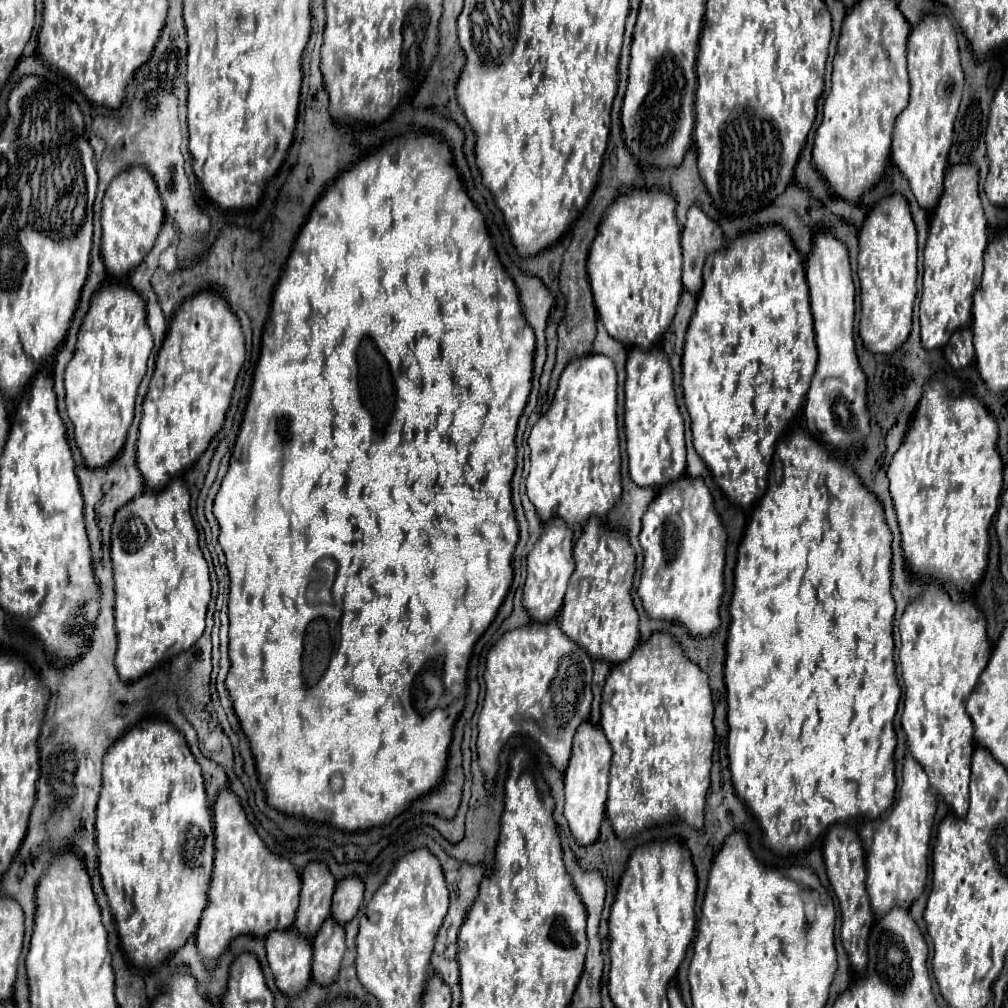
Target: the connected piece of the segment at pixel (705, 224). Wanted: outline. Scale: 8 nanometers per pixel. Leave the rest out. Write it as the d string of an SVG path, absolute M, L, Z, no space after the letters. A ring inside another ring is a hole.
M698 204L690 206L686 224L682 230L682 252L684 252L684 270L682 284L684 290L698 294L702 288L702 266L708 252L722 248L724 236L720 226L708 218Z

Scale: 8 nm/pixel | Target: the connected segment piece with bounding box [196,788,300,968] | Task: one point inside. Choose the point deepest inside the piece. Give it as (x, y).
(253, 891)

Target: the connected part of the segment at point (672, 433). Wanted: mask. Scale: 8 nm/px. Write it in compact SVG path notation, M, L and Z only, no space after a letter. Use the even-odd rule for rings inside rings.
M632 348L626 362L626 452L628 470L632 482L638 486L662 486L666 482L678 480L686 470L686 446L684 446L684 420L676 406L676 396L672 392L672 368L668 358L652 348L640 352Z

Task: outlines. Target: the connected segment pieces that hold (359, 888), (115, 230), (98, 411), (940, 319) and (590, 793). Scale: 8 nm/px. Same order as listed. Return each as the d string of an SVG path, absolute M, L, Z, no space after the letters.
M358 876L344 878L342 882L336 884L336 892L332 898L332 916L336 918L338 924L346 924L356 916L362 904L362 896L364 884L360 882Z
M132 166L110 182L102 204L102 260L110 276L122 276L134 270L152 250L164 224L162 198L152 174L144 166Z
M124 284L100 286L98 294L90 300L90 310L78 330L74 358L64 374L68 418L74 424L76 446L86 466L106 466L120 454L134 418L134 398L146 374L152 346L142 294Z
M958 164L946 170L944 192L930 216L930 234L924 248L924 292L920 298L920 332L924 348L944 346L972 316L972 294L982 276L982 254L988 244L988 224L978 196L978 168Z
M590 720L582 722L582 726L578 726L578 734L574 736L572 756L568 762L568 770L564 774L564 784L566 784L564 816L568 820L570 832L584 846L592 844L598 838L600 822L602 822L604 810L606 810L610 760L612 760L612 748L610 748L600 724L592 724Z

